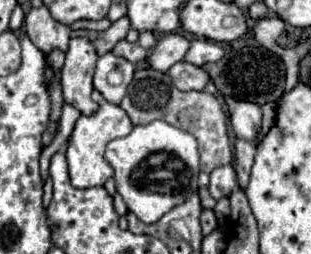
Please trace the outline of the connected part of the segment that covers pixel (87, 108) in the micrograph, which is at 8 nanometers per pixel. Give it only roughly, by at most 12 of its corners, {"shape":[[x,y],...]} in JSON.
{"shape":[[71,38],[61,70],[63,98],[91,116],[95,48]]}

